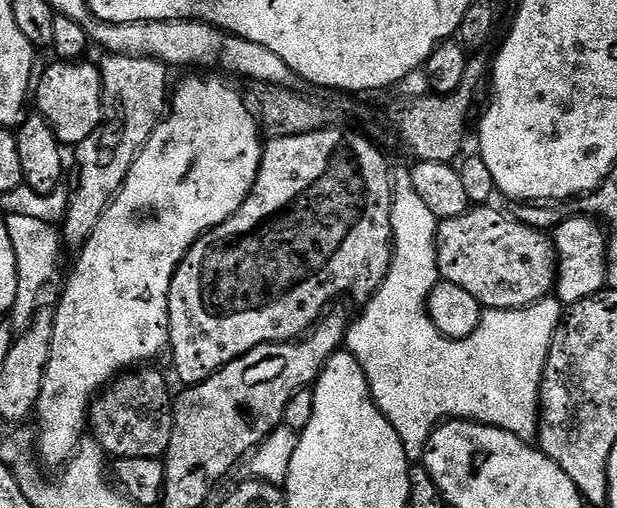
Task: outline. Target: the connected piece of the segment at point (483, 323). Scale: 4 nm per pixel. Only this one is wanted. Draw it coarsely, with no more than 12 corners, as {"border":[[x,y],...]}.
{"border":[[393,171],[385,282],[348,326],[373,401],[422,460],[448,419],[534,440],[564,304],[427,312],[440,220]]}

